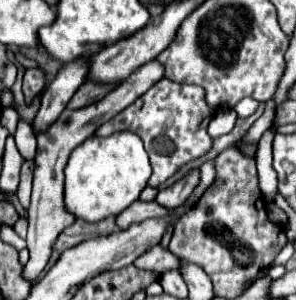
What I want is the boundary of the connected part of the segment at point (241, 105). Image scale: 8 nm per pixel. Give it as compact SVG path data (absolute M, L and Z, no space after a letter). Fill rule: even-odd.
M244 98L244 100L240 100L240 102L234 106L234 112L238 114L238 118L248 118L256 108L258 108L258 102L256 102L256 100Z

